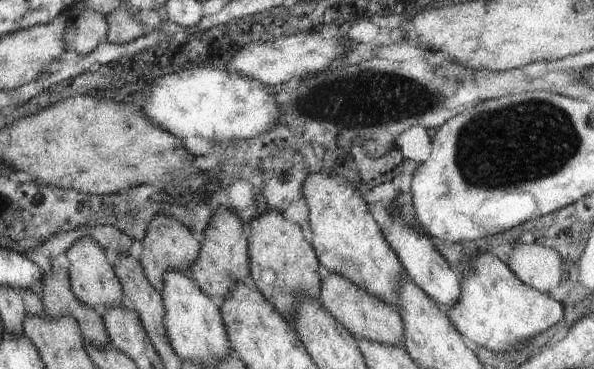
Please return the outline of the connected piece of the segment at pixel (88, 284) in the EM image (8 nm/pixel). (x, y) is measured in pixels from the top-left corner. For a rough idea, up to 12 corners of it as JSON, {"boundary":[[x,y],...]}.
{"boundary":[[88,235],[66,251],[75,297],[126,305],[105,249]]}

